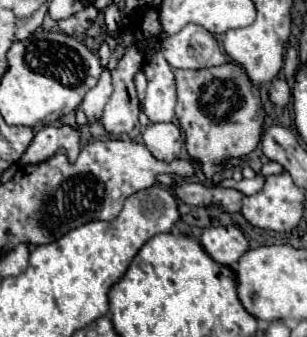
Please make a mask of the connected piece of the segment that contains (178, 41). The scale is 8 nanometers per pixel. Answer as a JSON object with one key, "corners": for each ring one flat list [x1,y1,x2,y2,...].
{"corners":[[186,24,180,32,160,40,162,52,172,68,210,68,226,64,216,38,196,24]]}

